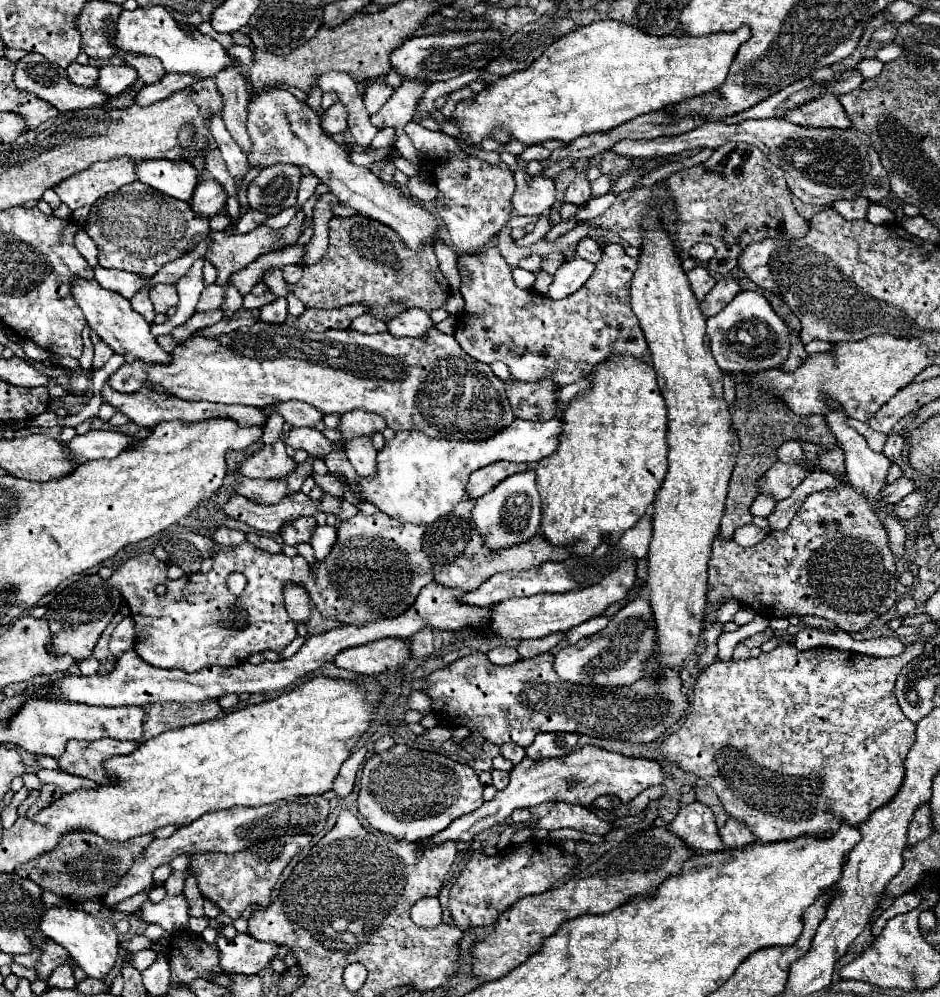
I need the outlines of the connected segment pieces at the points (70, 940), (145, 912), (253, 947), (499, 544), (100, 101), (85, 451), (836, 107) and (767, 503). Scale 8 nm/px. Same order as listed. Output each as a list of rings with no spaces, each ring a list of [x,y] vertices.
[[[54,906],[54,908],[48,908],[42,914],[38,930],[48,940],[64,946],[70,952],[70,956],[80,964],[80,968],[90,978],[106,978],[106,974],[116,964],[116,958],[118,958],[118,932],[110,922],[106,922],[98,916],[86,914],[84,910],[76,910],[76,908]]]
[[[166,896],[162,902],[146,900],[140,906],[140,918],[146,924],[160,924],[166,932],[188,928],[188,902],[180,896]]]
[[[238,934],[228,940],[226,936],[218,936],[216,940],[220,948],[220,966],[230,974],[258,974],[268,968],[268,964],[278,956],[276,944],[258,942],[248,934]]]
[[[526,470],[522,474],[508,476],[502,480],[496,488],[492,488],[488,494],[476,500],[474,508],[474,524],[484,536],[486,548],[490,550],[500,550],[500,548],[510,548],[520,542],[530,540],[532,536],[538,534],[540,528],[540,496],[536,490],[536,472]]]
[[[28,54],[20,62],[16,62],[14,82],[18,84],[20,90],[40,96],[42,100],[56,106],[60,112],[74,112],[74,110],[84,110],[84,108],[94,108],[94,106],[106,106],[110,100],[110,96],[102,94],[98,88],[84,88],[84,86],[72,84],[66,76],[66,70],[58,68],[56,64],[50,64],[42,54]]]
[[[90,430],[82,436],[76,436],[66,444],[74,460],[98,460],[98,458],[116,458],[136,442],[134,436],[126,436],[116,430]]]
[[[824,94],[820,100],[812,100],[796,110],[786,112],[784,116],[788,122],[800,126],[814,126],[814,128],[850,128],[850,120],[834,94]]]
[[[760,494],[754,504],[752,504],[752,516],[770,516],[770,512],[774,510],[776,506],[776,500],[774,496],[766,496],[766,494]]]

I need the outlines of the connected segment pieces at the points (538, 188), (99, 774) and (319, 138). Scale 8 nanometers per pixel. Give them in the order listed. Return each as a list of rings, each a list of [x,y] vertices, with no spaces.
[[[516,158],[516,194],[512,198],[514,210],[520,216],[540,216],[556,202],[556,188],[550,178],[530,176],[526,162]]]
[[[70,740],[66,746],[66,754],[58,758],[64,772],[70,772],[74,776],[90,778],[98,784],[110,782],[112,778],[106,774],[104,760],[112,756],[126,756],[132,754],[140,744],[130,740],[98,740],[98,742],[76,742]]]
[[[276,88],[252,96],[248,104],[248,134],[254,144],[252,152],[248,154],[250,166],[272,166],[278,162],[290,162],[300,168],[308,168],[326,186],[330,186],[330,192],[334,192],[344,206],[352,206],[360,210],[360,214],[366,214],[390,226],[414,250],[438,236],[436,220],[428,210],[414,204],[400,192],[400,188],[380,180],[368,168],[354,166],[348,160],[344,148],[324,134],[318,114],[312,112],[306,102],[294,98],[288,90]]]

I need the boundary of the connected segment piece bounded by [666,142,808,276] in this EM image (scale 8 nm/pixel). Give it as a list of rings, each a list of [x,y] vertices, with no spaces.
[[[726,142],[708,162],[672,174],[666,184],[678,206],[678,246],[690,250],[694,244],[706,242],[716,248],[714,258],[708,262],[710,274],[726,276],[734,270],[738,256],[752,242],[764,238],[798,240],[808,232],[808,222],[794,210],[784,172],[752,144]]]

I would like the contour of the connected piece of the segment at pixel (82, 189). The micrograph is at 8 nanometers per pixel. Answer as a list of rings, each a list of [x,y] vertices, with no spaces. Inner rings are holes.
[[[124,156],[108,162],[94,162],[90,168],[70,176],[54,190],[64,204],[72,210],[94,204],[98,198],[132,184],[136,178],[136,160],[126,160]]]

